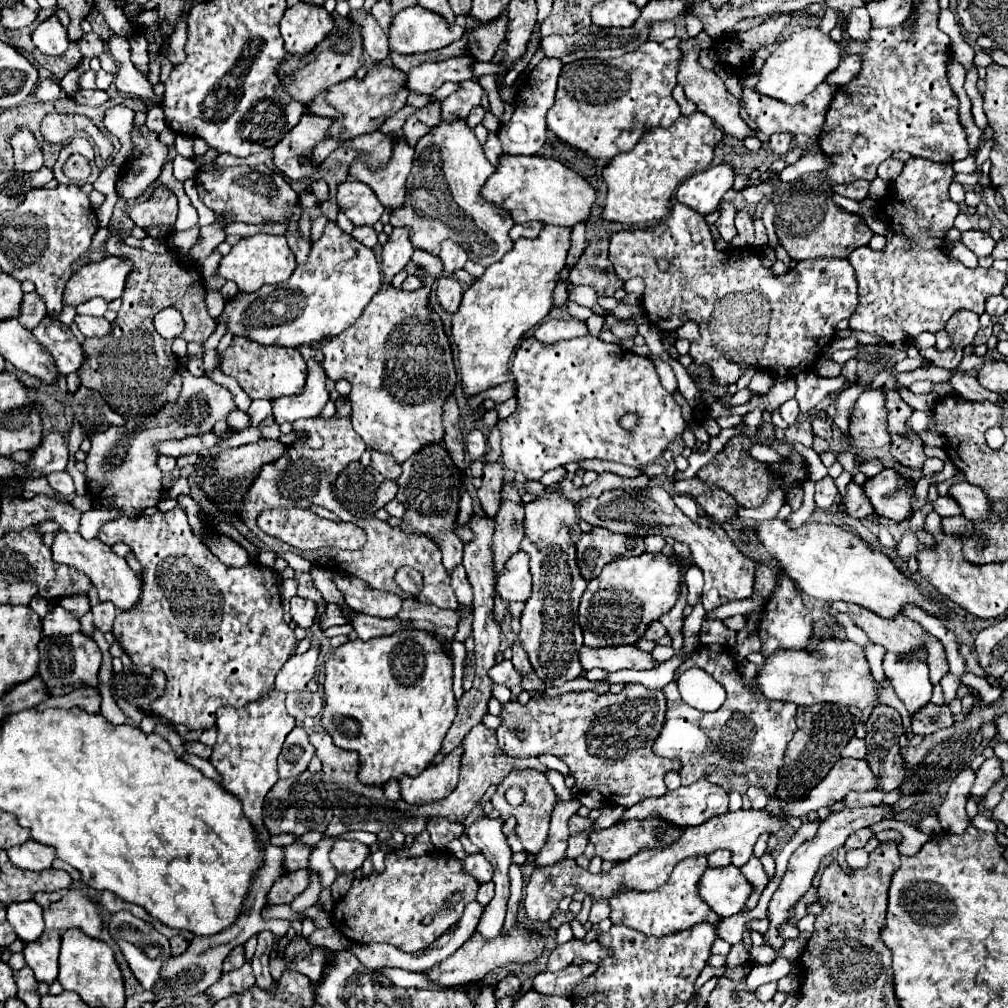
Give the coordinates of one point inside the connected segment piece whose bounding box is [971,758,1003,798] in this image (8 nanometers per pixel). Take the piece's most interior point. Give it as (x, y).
(989, 773)

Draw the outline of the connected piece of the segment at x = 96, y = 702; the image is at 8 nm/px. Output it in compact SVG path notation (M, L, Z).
M75 688L65 696L57 698L47 698L41 704L35 706L35 710L47 710L47 708L81 708L85 712L99 712L101 706L101 696L99 692L93 692L91 688Z

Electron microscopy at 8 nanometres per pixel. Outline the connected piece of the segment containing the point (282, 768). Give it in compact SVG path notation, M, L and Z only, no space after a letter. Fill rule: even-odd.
M295 726L279 754L279 778L295 778L307 770L309 760L313 758L313 746L303 726Z

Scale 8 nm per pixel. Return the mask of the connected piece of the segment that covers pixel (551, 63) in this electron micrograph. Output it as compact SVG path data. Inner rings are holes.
M541 60L529 74L527 78L527 86L523 88L523 94L519 94L519 104L515 106L513 118L509 120L509 124L501 126L499 130L499 140L503 146L503 154L537 154L541 150L541 146L547 140L547 124L545 124L545 114L547 110L553 106L553 96L555 96L555 88L557 88L557 78L561 72L561 64L559 60Z

